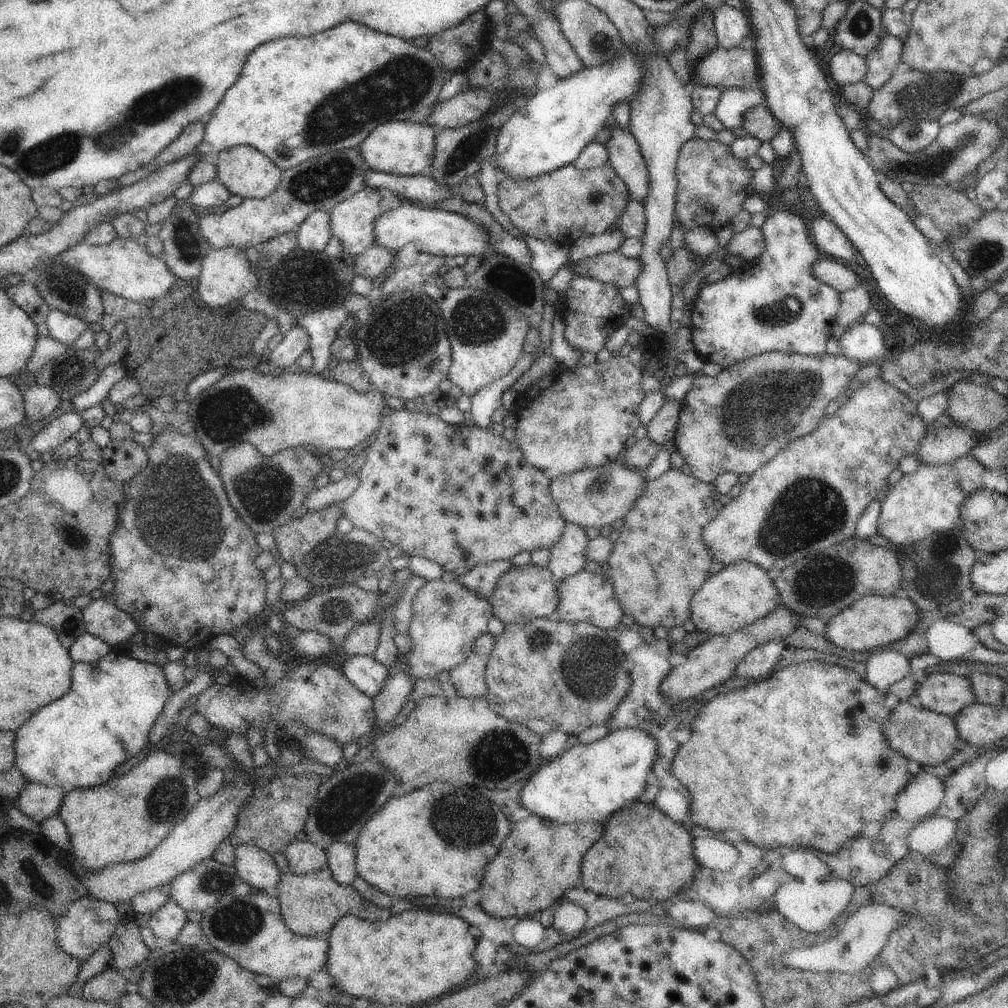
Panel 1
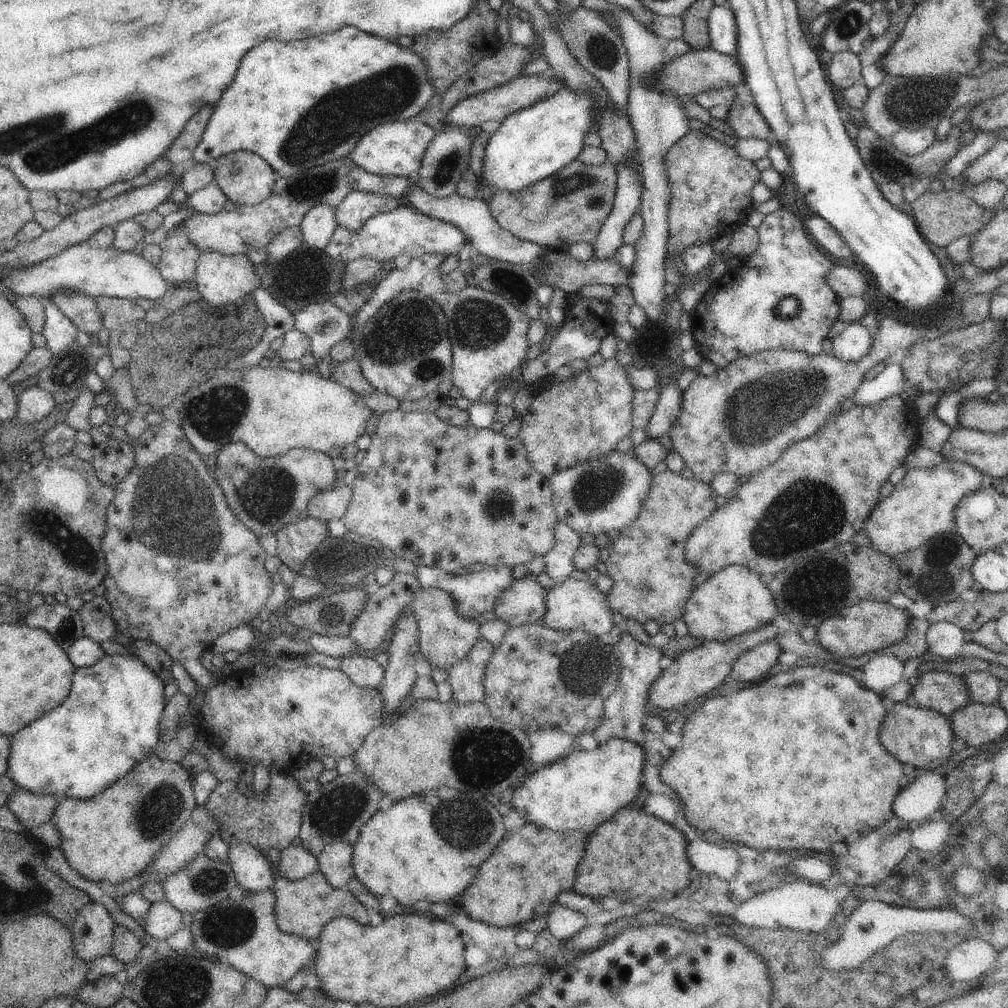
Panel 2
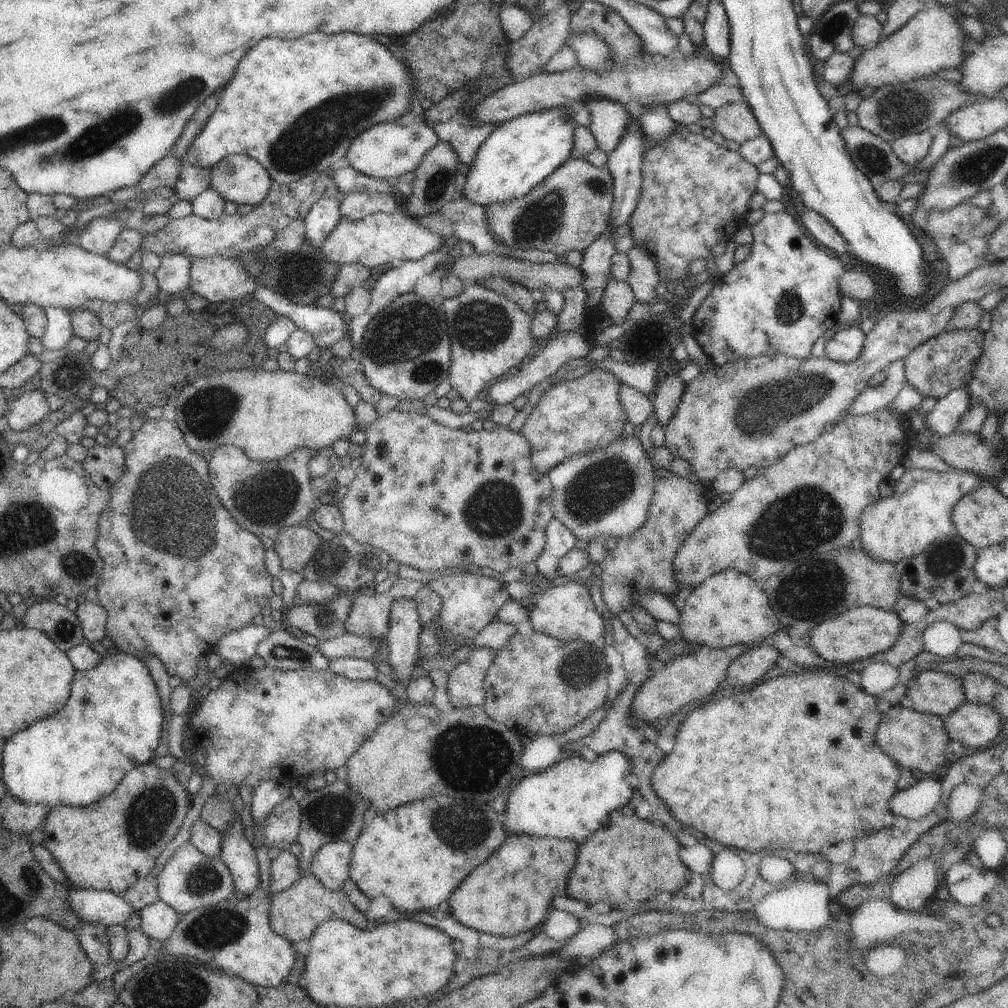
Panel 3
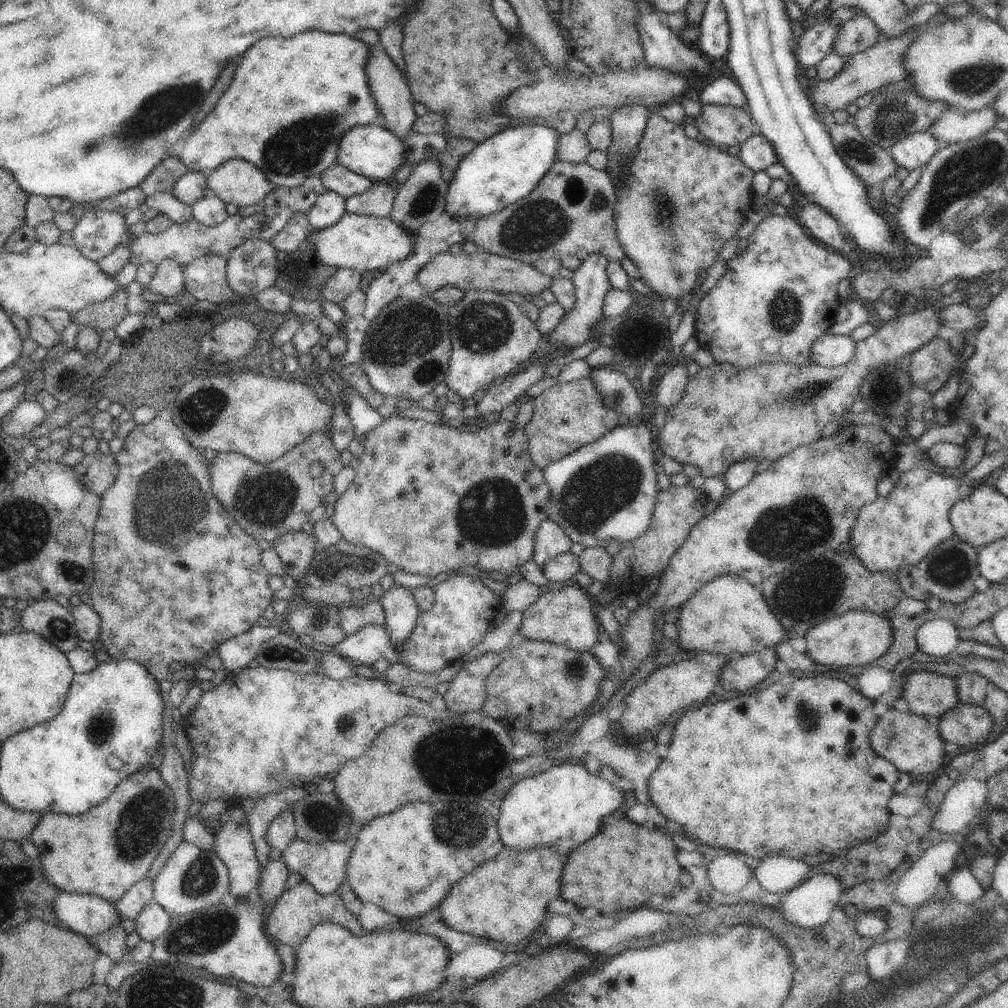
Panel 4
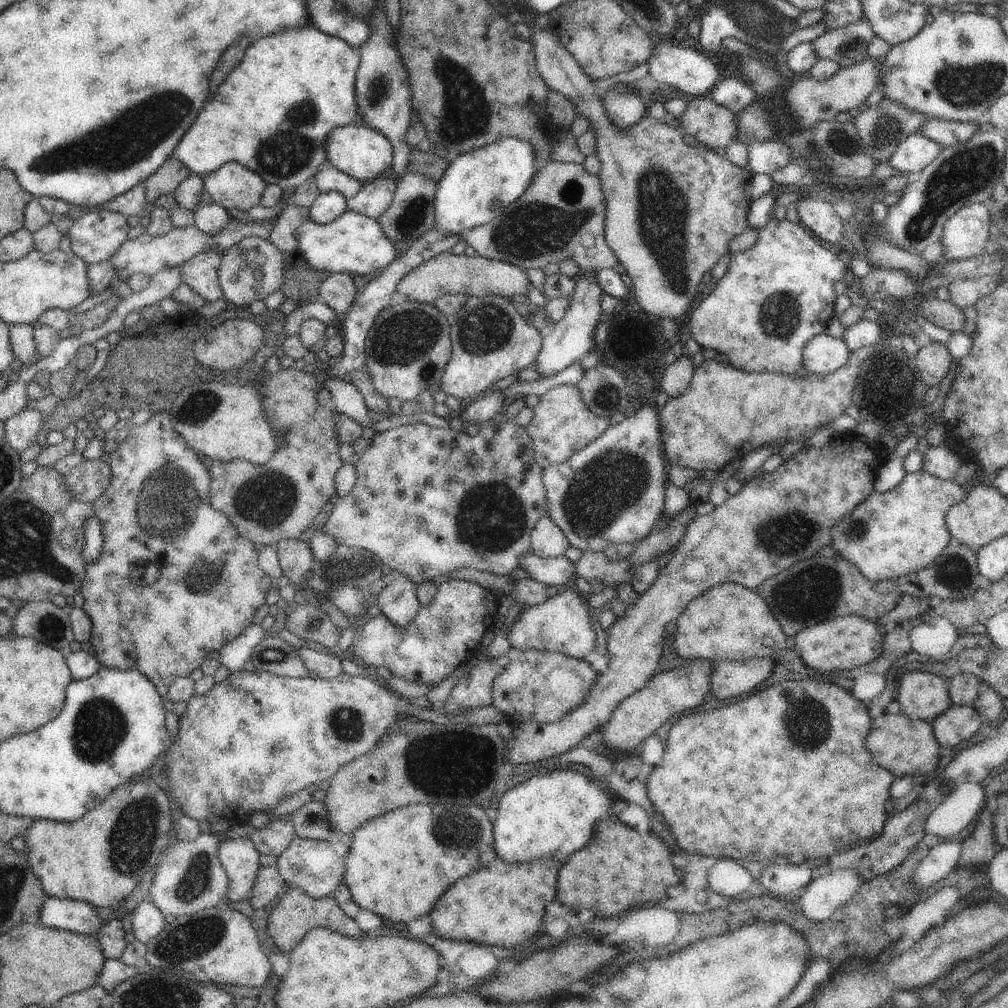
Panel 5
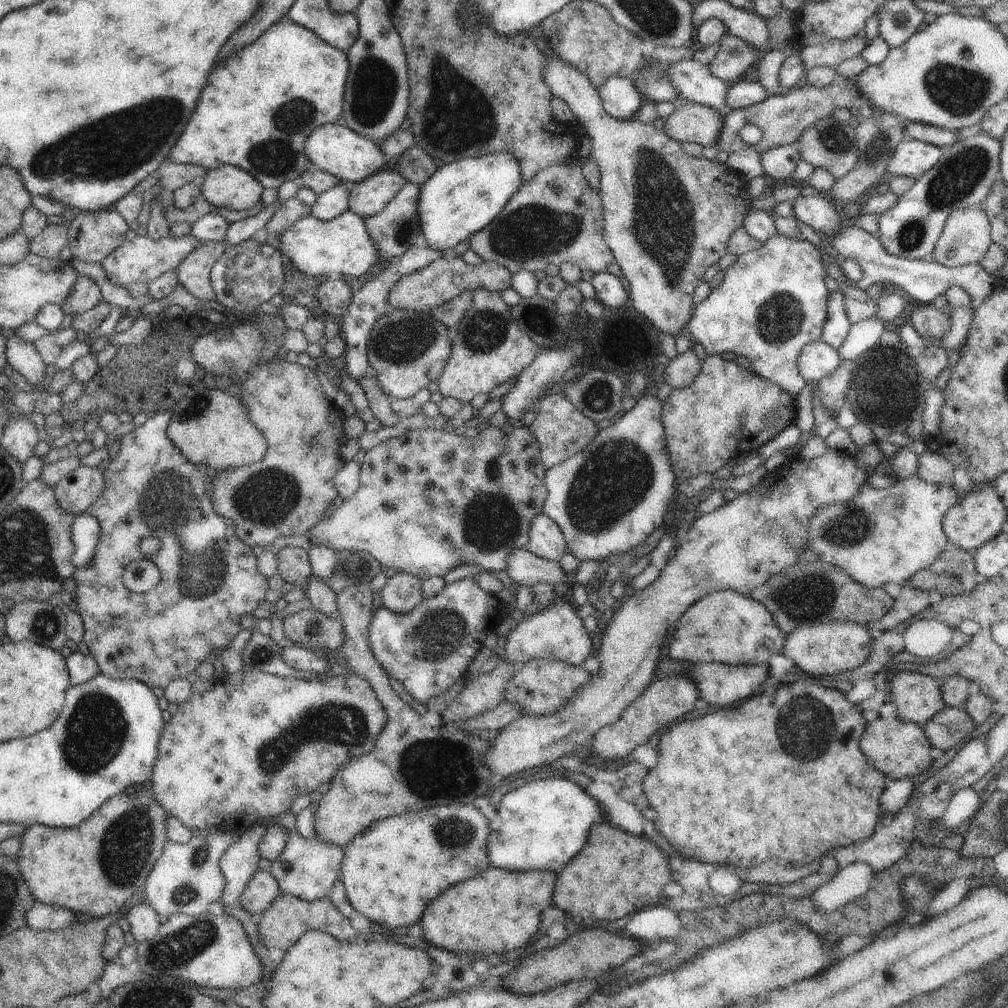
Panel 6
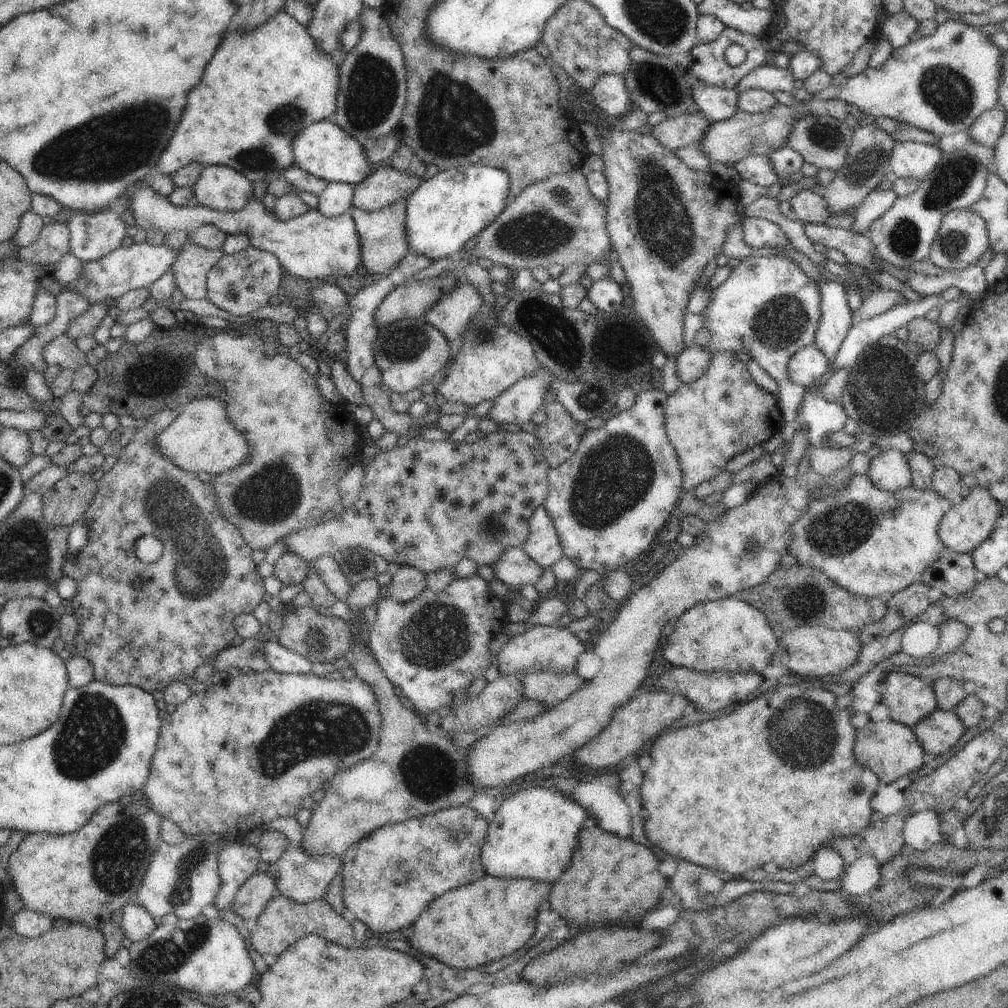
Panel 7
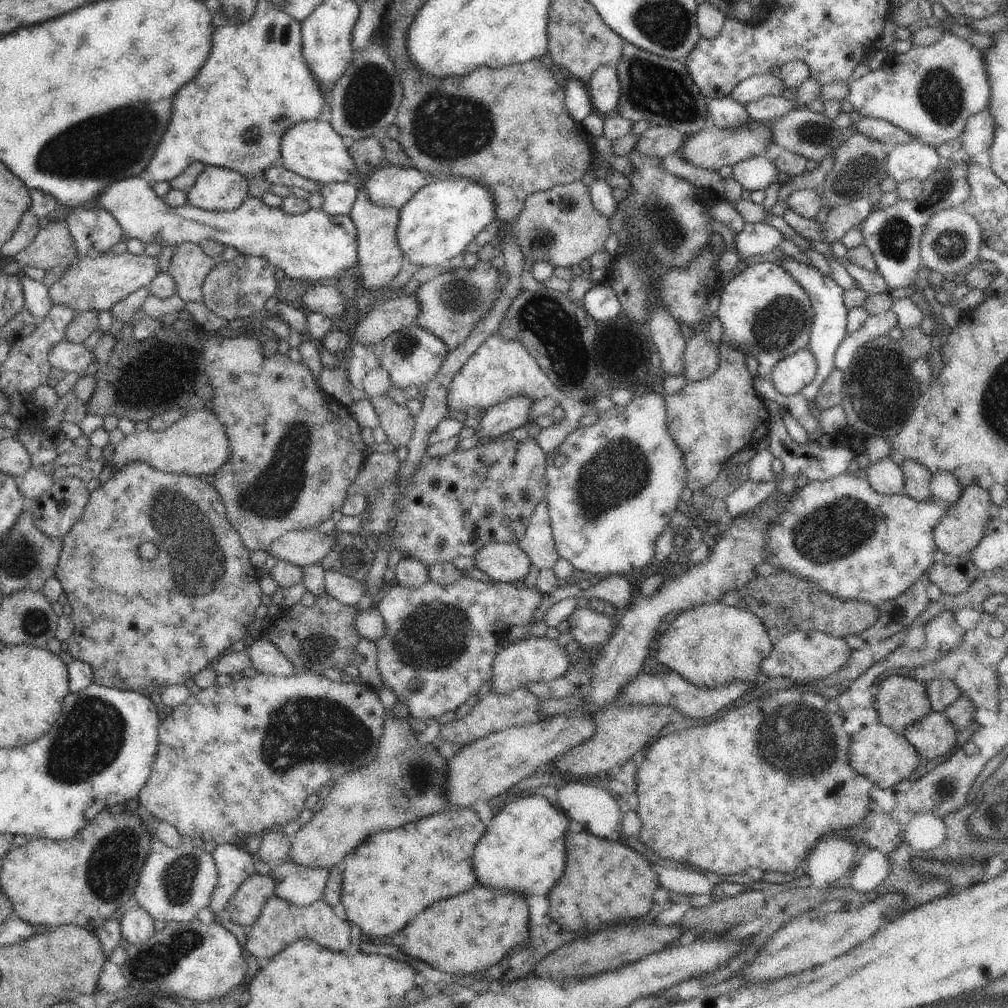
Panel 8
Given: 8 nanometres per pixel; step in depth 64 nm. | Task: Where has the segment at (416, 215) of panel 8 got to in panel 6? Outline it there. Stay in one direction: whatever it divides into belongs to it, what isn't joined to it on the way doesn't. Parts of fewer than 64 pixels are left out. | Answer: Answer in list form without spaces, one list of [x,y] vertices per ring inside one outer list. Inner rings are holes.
[[[498,152],[482,158],[466,158],[440,166],[420,186],[418,216],[420,228],[430,248],[448,254],[457,244],[474,236],[494,220],[522,184],[520,164],[512,152]]]

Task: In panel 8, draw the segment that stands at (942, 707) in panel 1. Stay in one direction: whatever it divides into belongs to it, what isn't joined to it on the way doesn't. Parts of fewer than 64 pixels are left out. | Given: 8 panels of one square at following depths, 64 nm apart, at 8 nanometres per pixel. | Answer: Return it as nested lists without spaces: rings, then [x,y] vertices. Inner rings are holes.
[[[898,675],[883,680],[875,692],[874,702],[880,724],[900,734],[906,726],[922,720],[932,711],[926,686],[925,682]]]

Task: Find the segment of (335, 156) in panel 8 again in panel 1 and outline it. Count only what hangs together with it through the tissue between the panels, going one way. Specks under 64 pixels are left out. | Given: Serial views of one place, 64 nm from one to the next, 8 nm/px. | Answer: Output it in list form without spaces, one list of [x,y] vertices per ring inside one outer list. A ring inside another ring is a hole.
[[[416,120],[387,123],[374,130],[361,144],[366,163],[377,172],[401,176],[421,175],[433,164],[438,130]]]

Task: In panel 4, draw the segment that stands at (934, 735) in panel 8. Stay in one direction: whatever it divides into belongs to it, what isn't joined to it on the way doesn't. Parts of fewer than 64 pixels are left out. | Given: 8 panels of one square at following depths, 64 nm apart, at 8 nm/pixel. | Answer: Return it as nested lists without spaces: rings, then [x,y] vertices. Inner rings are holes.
[[[958,704],[941,715],[938,732],[945,744],[980,746],[980,742],[993,737],[990,730],[994,719],[982,705]]]

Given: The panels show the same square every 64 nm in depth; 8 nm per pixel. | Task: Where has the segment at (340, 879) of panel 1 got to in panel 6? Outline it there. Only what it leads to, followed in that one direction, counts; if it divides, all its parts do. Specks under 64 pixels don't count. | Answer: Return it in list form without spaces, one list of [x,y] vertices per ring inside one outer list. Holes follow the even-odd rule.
[[[288,812],[273,818],[271,824],[269,823],[266,827],[270,829],[274,825],[282,826],[289,836],[282,854],[272,863],[270,872],[278,880],[282,895],[291,894],[305,901],[320,900],[327,896],[334,883],[341,878],[345,848],[334,846],[334,844],[324,844],[316,837],[302,838],[299,832],[296,832],[297,822],[294,819],[295,815]]]

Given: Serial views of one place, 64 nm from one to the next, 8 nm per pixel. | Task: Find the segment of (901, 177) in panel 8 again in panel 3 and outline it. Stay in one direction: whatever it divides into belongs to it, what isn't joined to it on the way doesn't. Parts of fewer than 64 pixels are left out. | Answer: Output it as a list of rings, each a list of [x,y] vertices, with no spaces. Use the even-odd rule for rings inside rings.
[[[926,129],[920,133],[913,133],[910,136],[898,137],[892,143],[892,151],[901,161],[910,166],[921,162],[929,153],[933,143],[934,131]]]

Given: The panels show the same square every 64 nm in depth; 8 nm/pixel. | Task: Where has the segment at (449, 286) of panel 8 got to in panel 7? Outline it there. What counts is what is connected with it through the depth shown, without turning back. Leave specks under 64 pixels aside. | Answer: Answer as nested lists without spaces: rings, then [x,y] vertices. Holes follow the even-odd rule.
[[[457,277],[456,280],[456,288],[450,292],[442,288],[442,298],[422,316],[422,320],[432,324],[446,336],[452,348],[458,344],[474,316],[484,306],[480,290],[464,277]]]

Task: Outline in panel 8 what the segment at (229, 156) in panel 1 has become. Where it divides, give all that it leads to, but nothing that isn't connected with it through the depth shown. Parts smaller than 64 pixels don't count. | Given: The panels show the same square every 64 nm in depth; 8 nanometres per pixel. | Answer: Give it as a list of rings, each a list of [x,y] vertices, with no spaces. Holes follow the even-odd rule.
[[[207,165],[187,192],[188,203],[207,211],[236,210],[248,198],[246,181],[239,172]]]

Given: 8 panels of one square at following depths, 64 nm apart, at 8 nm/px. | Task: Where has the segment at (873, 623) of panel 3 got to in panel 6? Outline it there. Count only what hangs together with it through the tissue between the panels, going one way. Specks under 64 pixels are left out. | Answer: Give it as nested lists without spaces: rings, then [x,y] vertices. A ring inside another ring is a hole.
[[[834,621],[822,625],[802,626],[789,634],[780,650],[786,658],[793,661],[794,666],[818,679],[839,672],[848,672],[866,662],[872,650],[872,638],[865,626],[854,622]]]

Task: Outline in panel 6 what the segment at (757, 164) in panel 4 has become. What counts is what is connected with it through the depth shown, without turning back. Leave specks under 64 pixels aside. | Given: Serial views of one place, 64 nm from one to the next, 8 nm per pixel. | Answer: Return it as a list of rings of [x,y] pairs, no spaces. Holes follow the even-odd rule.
[[[793,143],[776,146],[776,148],[760,154],[760,162],[762,162],[762,168],[764,168],[766,175],[778,180],[790,178],[800,158],[800,150]]]

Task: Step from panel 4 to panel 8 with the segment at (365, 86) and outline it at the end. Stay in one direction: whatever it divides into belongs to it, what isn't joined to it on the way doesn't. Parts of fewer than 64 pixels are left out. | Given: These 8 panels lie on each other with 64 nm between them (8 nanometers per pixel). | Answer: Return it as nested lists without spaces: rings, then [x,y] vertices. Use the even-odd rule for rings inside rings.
[[[264,4],[255,10],[250,22],[239,27],[230,25],[218,28],[208,62],[202,66],[202,72],[190,80],[182,92],[178,92],[170,128],[166,130],[166,136],[160,140],[154,158],[140,176],[151,186],[158,182],[172,182],[190,164],[203,162],[229,168],[251,179],[256,174],[262,174],[272,164],[278,164],[282,158],[280,142],[286,130],[298,122],[325,118],[330,110],[329,100],[326,100],[320,84],[302,58],[302,25],[291,14],[286,14],[285,10]]]

